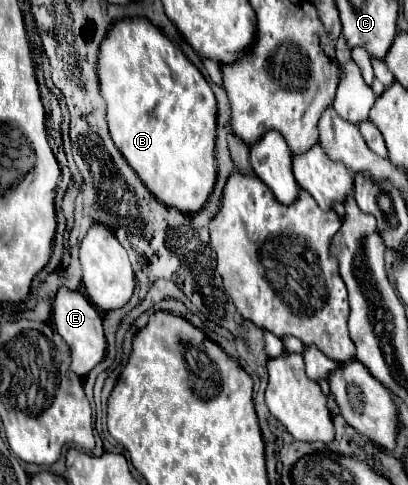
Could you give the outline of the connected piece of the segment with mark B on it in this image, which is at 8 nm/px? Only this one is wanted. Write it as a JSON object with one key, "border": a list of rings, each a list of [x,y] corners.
{"border":[[[125,18],[115,22],[101,44],[97,64],[101,94],[107,104],[107,124],[119,152],[159,202],[163,202],[167,208],[177,208],[179,212],[199,212],[213,192],[217,180],[217,100],[207,80],[185,58],[181,48],[171,44],[171,40],[145,18]]]}

